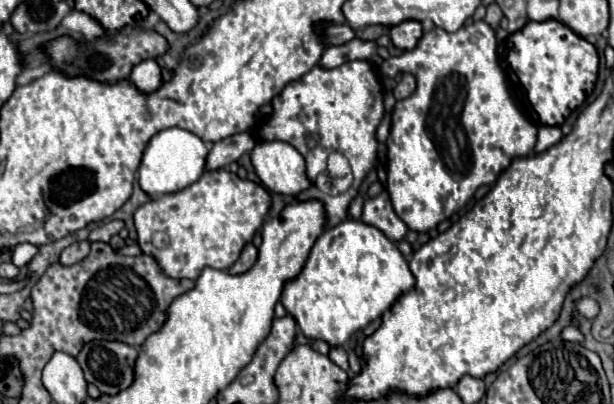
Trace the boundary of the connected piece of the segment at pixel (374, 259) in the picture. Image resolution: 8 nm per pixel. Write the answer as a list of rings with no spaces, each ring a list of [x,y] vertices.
[[[346,219],[334,225],[332,229],[326,229],[316,239],[300,275],[286,281],[280,301],[286,307],[286,311],[298,321],[298,327],[306,337],[324,339],[330,347],[338,347],[344,345],[356,331],[362,331],[370,321],[378,319],[384,313],[384,309],[388,309],[392,301],[396,301],[396,297],[408,293],[412,285],[412,273],[396,243],[392,243],[376,227],[370,227],[354,219]]]

